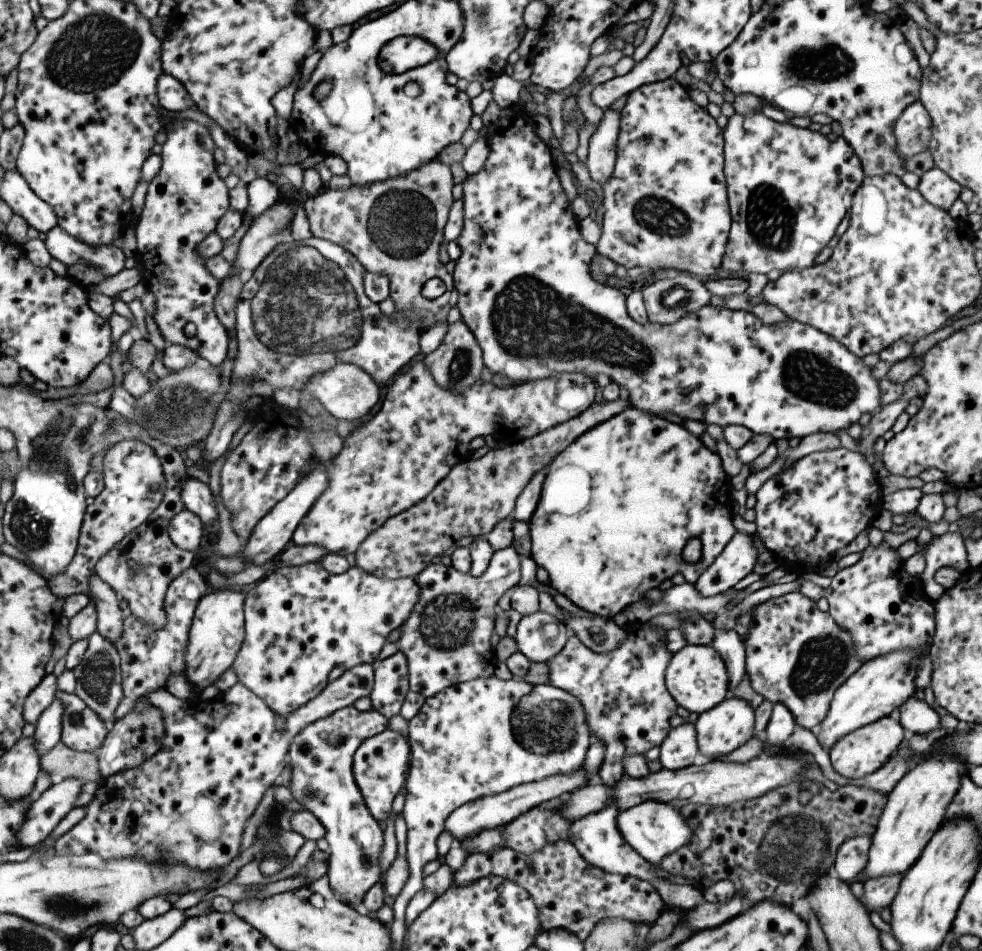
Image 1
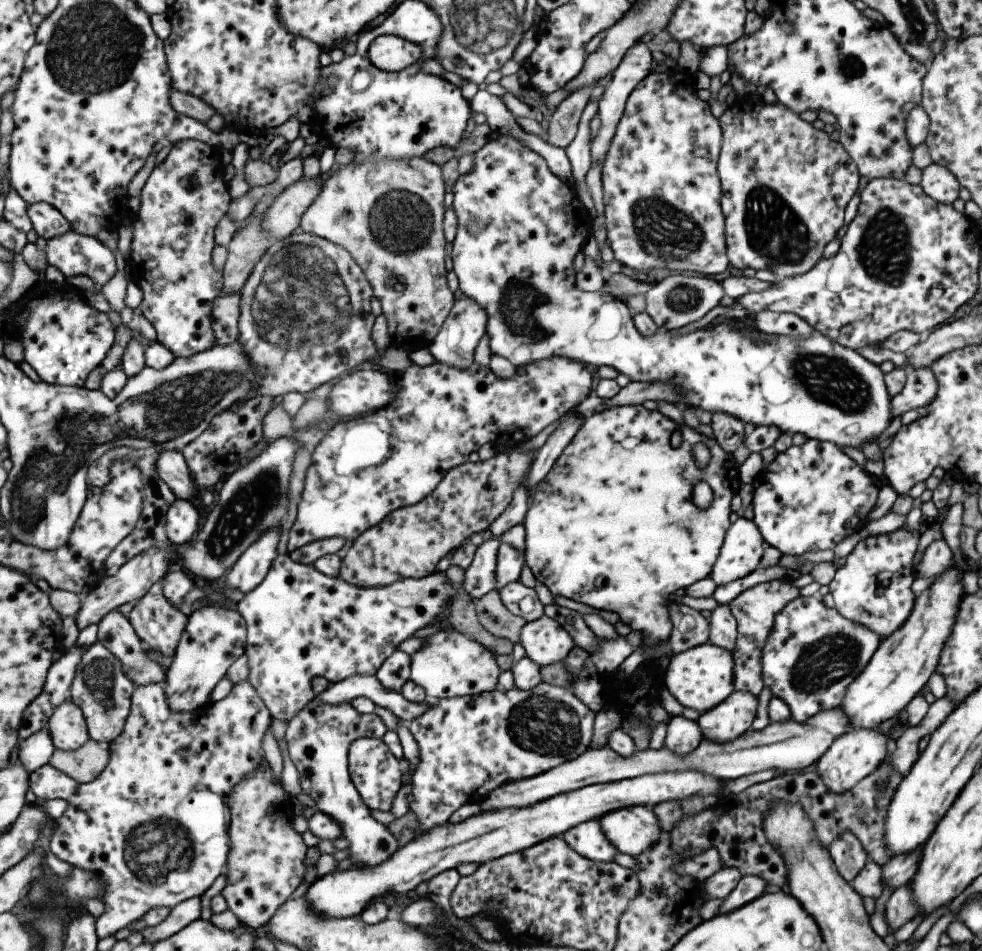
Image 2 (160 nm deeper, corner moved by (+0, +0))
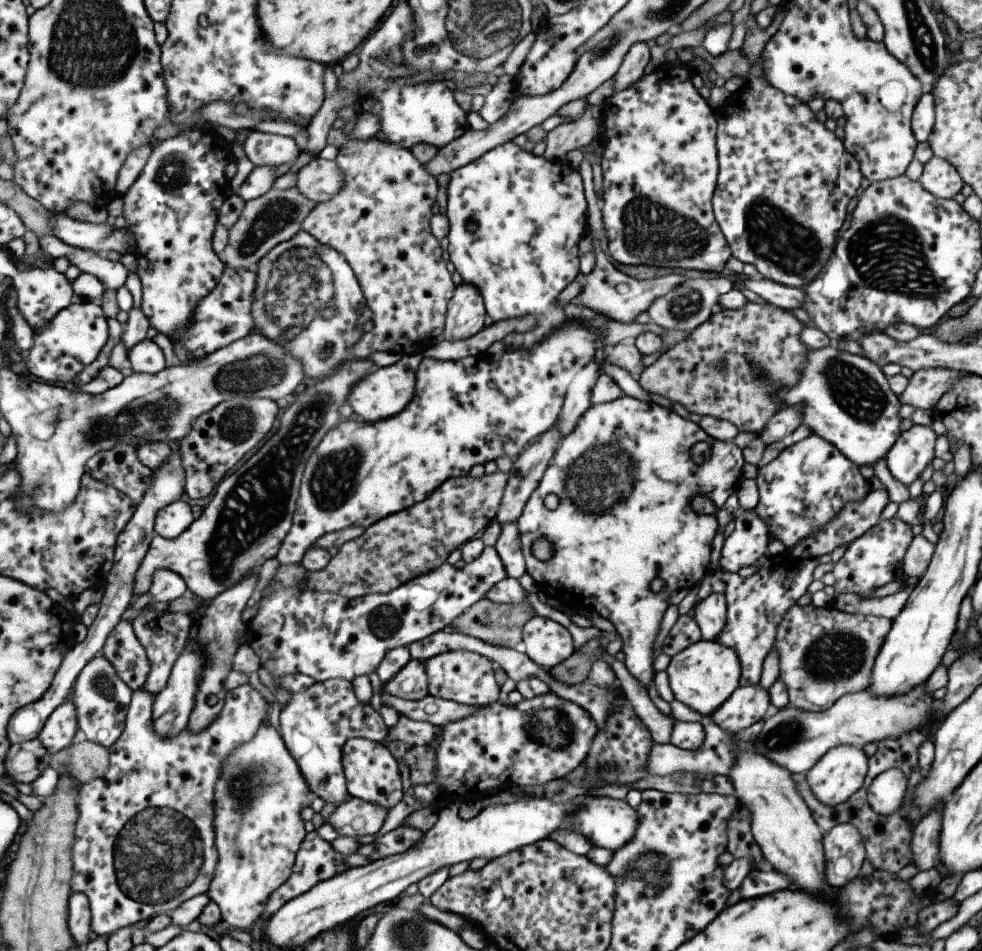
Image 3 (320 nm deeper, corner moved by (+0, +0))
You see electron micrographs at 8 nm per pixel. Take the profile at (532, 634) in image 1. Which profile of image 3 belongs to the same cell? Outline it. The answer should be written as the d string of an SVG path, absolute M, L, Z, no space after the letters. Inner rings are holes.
M536 614L523 624L519 648L529 660L546 671L574 651L567 628Z

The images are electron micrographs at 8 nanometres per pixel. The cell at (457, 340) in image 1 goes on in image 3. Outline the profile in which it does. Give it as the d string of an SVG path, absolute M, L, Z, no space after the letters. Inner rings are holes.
M471 284L454 286L447 304L440 340L459 341L471 338L484 329L485 318L482 298Z

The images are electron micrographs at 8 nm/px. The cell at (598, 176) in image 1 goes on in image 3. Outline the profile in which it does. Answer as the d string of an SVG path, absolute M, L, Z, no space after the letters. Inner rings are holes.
M643 42L633 44L623 56L617 73L612 77L614 92L625 90L633 82L637 82L643 76L649 61L650 54L646 44Z

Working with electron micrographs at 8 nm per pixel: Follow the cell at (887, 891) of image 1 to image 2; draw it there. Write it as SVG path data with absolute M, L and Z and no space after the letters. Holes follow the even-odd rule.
M923 846L915 848L915 852L909 852L907 856L892 856L887 860L887 864L881 867L881 880L891 892L911 881L921 859L921 848Z

